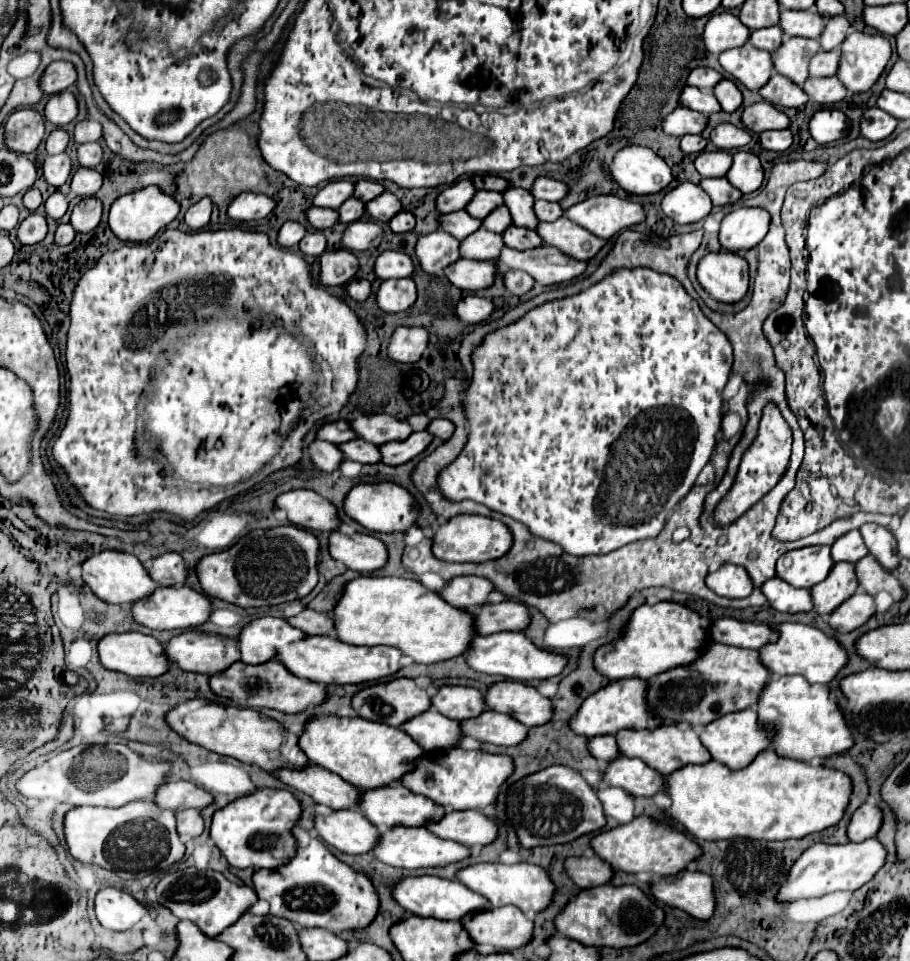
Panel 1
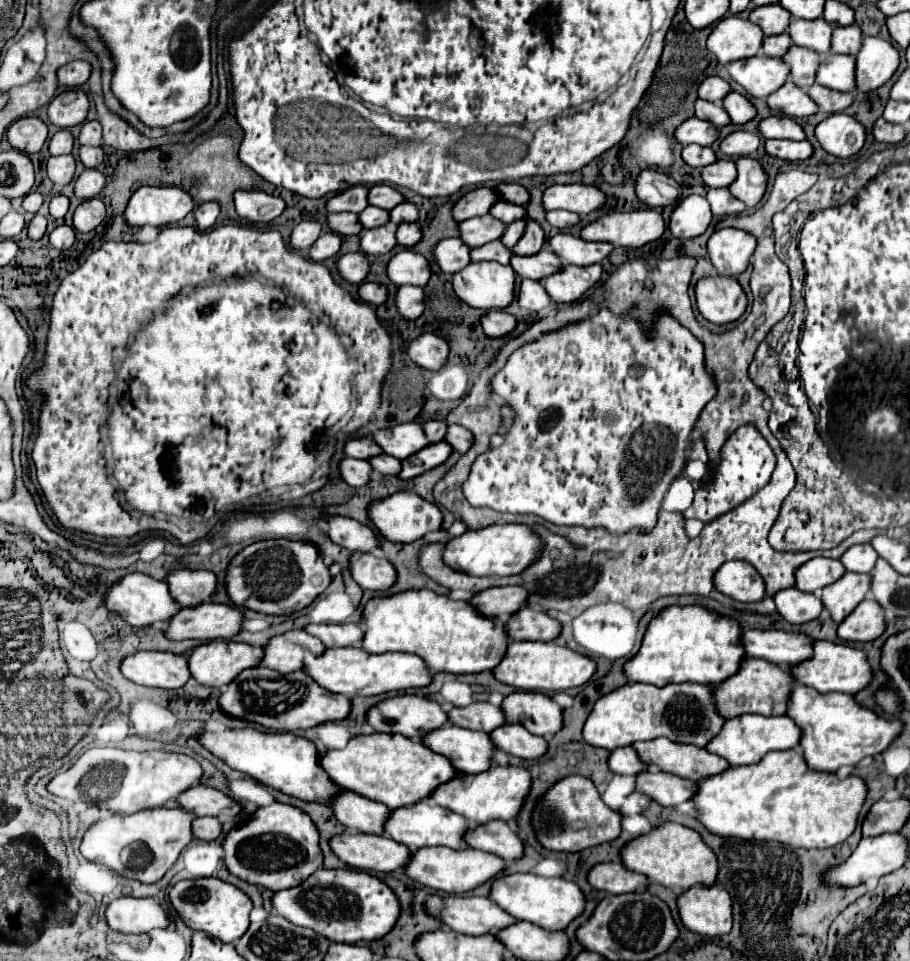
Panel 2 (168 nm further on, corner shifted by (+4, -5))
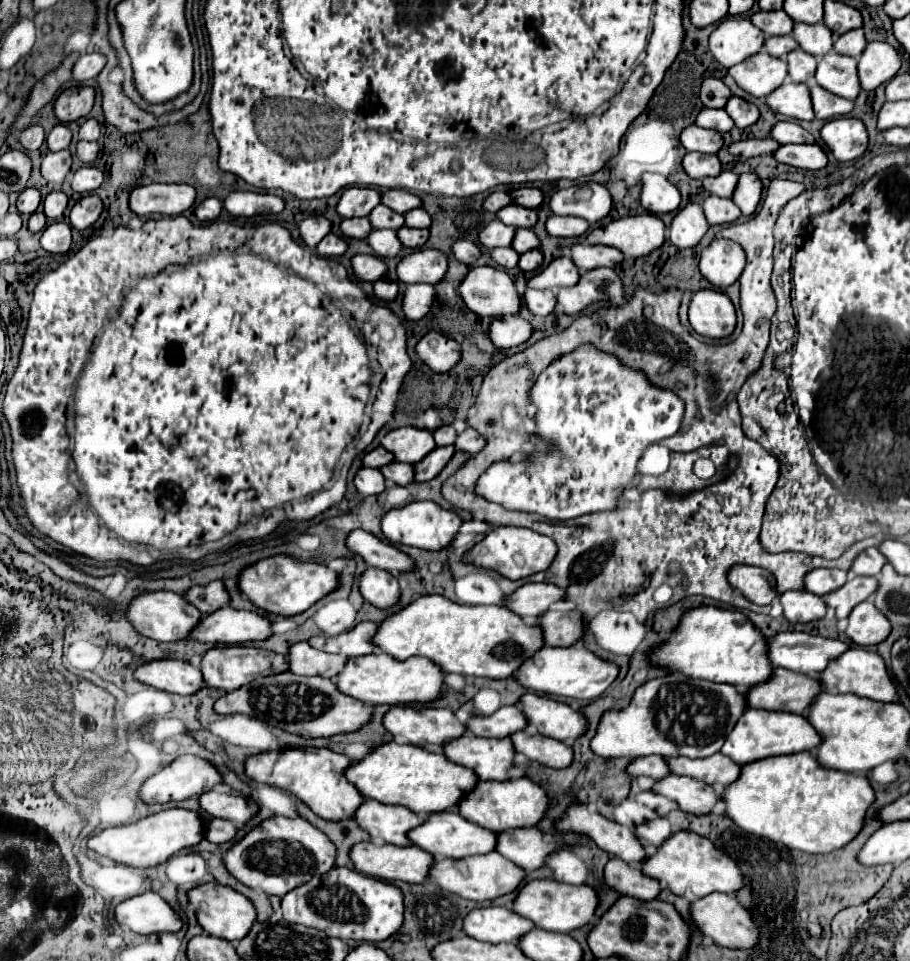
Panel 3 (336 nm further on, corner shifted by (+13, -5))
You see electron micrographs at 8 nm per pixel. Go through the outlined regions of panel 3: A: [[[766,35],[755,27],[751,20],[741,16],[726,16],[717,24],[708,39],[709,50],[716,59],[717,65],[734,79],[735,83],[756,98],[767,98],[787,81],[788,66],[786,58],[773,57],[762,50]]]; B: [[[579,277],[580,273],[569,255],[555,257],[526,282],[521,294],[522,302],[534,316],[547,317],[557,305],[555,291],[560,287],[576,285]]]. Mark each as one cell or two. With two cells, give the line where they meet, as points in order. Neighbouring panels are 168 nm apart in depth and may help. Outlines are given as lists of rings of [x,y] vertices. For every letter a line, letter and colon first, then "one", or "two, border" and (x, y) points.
A: two, border (762, 50), (733, 64), (726, 71)
B: two, border (526, 287), (552, 289), (554, 291)

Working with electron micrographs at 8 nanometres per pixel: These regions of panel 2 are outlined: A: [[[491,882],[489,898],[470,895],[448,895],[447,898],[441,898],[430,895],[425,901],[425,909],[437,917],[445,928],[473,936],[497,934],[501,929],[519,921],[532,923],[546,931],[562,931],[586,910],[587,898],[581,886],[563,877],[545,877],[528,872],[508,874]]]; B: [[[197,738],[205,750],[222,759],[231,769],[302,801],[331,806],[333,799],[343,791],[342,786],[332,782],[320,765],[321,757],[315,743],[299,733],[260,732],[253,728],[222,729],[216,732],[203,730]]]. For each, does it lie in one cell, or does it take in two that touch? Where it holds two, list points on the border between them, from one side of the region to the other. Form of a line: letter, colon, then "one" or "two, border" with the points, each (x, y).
A: two, border (489, 898), (504, 910), (519, 920)
B: one

